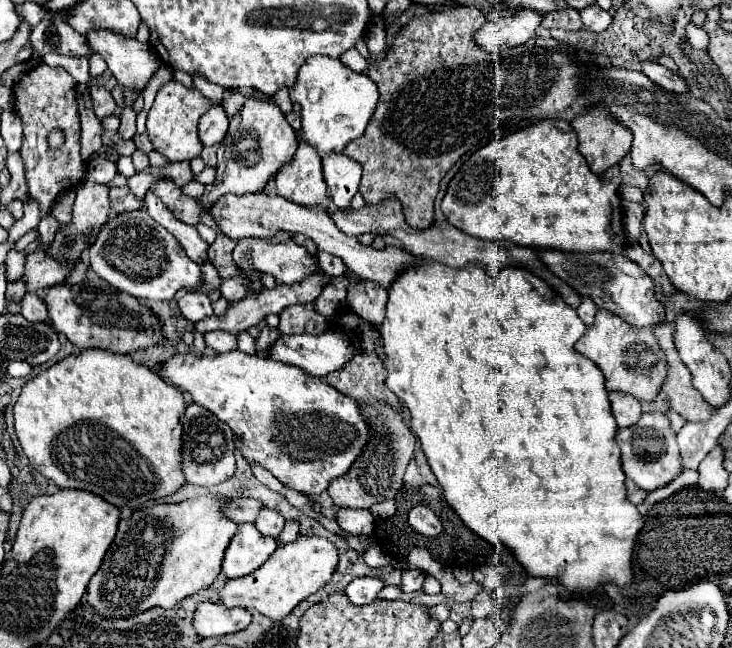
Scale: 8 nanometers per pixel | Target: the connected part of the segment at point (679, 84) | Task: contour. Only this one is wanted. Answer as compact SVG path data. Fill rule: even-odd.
M641 61L641 71L657 85L661 85L663 89L667 91L673 91L673 93L685 93L687 91L687 83L683 77L675 75L673 71L669 71L667 67L659 65L657 61Z

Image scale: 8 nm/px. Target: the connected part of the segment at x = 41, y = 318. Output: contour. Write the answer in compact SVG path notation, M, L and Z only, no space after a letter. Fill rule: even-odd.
M25 293L21 305L23 305L21 315L23 315L27 321L47 323L47 325L51 323L51 321L49 321L49 315L47 315L47 307L45 307L45 303L39 299L37 293Z

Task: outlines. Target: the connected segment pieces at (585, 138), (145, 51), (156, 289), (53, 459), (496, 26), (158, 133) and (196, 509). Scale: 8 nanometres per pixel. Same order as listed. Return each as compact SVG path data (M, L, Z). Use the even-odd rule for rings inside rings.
M587 109L585 115L579 115L571 125L579 135L579 153L587 159L587 163L595 175L603 175L609 167L619 165L619 161L631 149L633 135L629 135L629 129L613 123L613 119L609 117L609 113L605 113L605 109L593 109L593 113L589 113L589 109Z
M89 33L87 39L91 49L105 59L117 83L127 89L141 93L161 65L161 57L151 51L149 43L121 41L113 33Z
M145 209L133 211L133 213L121 213L121 217L111 217L101 227L97 241L89 249L89 257L91 257L91 269L101 279L105 279L111 287L121 289L121 291L135 295L139 299L149 299L149 301L165 299L165 301L169 301L175 297L175 293L179 289L199 289L203 285L201 267L185 255L185 251L177 243L177 239L167 229L163 229L157 221L153 221Z
M85 349L77 357L69 355L63 361L51 365L49 369L43 369L29 383L25 383L21 395L15 403L15 431L17 431L23 453L27 455L31 467L37 469L41 475L45 475L47 479L55 481L61 489L83 489L93 495L99 495L101 499L105 499L107 503L111 503L119 509L121 507L139 509L147 501L159 501L159 499L165 499L165 497L177 493L187 483L183 477L183 471L181 471L181 445L183 445L181 417L183 417L183 413L185 413L183 395L177 393L177 389L173 389L173 385L165 385L165 381L161 381L157 377L157 373L153 373L149 367L135 363L129 355L101 353L101 349L93 349L93 351Z
M521 9L513 17L489 19L473 35L473 41L479 49L485 49L489 53L507 51L511 47L527 43L533 37L539 23L541 15L535 9Z
M175 81L163 85L147 117L147 135L153 143L153 149L161 153L167 161L191 161L199 157L203 145L197 137L197 121L209 107L211 101L205 99L197 89L187 89Z
M197 497L181 503L151 503L145 509L133 511L129 519L119 523L117 535L107 549L105 561L99 571L91 577L85 601L101 619L127 619L149 611L151 607L173 609L179 601L199 593L213 585L217 575L221 573L221 557L237 531L237 523L225 519L221 515L221 503L225 505L227 497Z

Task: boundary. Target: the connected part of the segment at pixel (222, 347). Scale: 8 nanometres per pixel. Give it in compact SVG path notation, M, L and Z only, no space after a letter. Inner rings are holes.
M209 331L205 333L205 343L217 353L227 353L237 349L237 335L229 331Z

